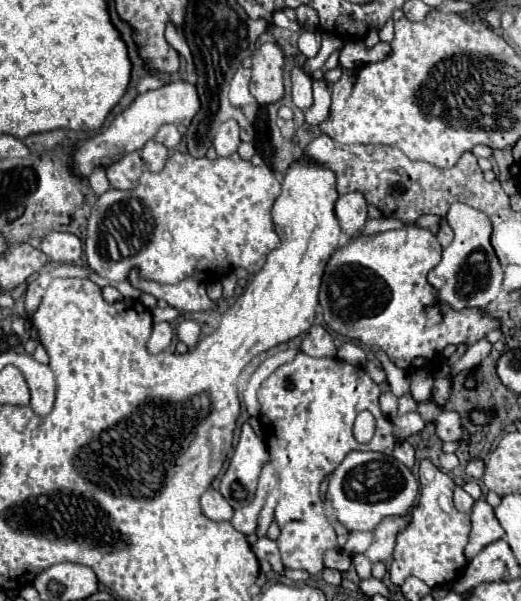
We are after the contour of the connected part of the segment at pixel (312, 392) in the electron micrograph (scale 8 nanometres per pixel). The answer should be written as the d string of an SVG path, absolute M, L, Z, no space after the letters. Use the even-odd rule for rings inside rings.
M300 351L290 363L280 365L266 381L262 381L262 385L258 389L260 423L262 423L264 439L268 441L272 463L278 469L278 476L274 475L275 487L269 494L276 493L278 495L276 520L274 513L273 521L278 521L280 531L282 531L280 537L276 539L276 543L280 547L284 567L304 569L310 575L318 575L324 569L324 563L322 563L324 551L328 551L336 545L336 533L324 517L322 499L320 499L320 483L324 481L324 477L330 475L350 451L380 451L386 455L392 453L396 437L392 431L392 423L380 411L378 397L380 397L380 387L366 375L366 371L362 367L356 367L342 359L332 359L332 357L316 359L316 357L306 355L304 351ZM360 411L370 411L376 419L376 435L366 445L358 443L352 435L352 425Z

